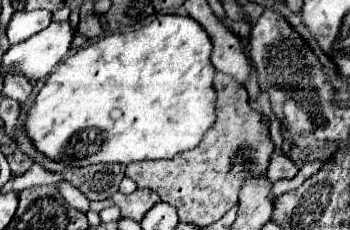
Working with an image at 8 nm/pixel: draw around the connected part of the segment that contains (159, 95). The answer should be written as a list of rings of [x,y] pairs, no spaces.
[[[159,16],[155,18],[151,24],[133,30],[133,32],[125,32],[125,34],[111,34],[105,36],[97,42],[93,42],[91,46],[75,52],[73,56],[69,56],[65,62],[61,62],[53,74],[49,74],[49,78],[45,80],[43,88],[39,90],[37,98],[33,100],[33,106],[27,110],[27,120],[25,120],[25,134],[31,140],[31,144],[35,146],[35,150],[39,150],[45,158],[61,162],[65,166],[91,166],[91,164],[129,164],[129,162],[139,162],[139,160],[155,160],[155,158],[173,158],[175,154],[183,152],[183,150],[191,150],[195,148],[203,134],[211,128],[211,124],[215,122],[215,90],[211,86],[213,82],[213,74],[215,68],[211,64],[211,40],[207,36],[207,32],[189,16]]]

